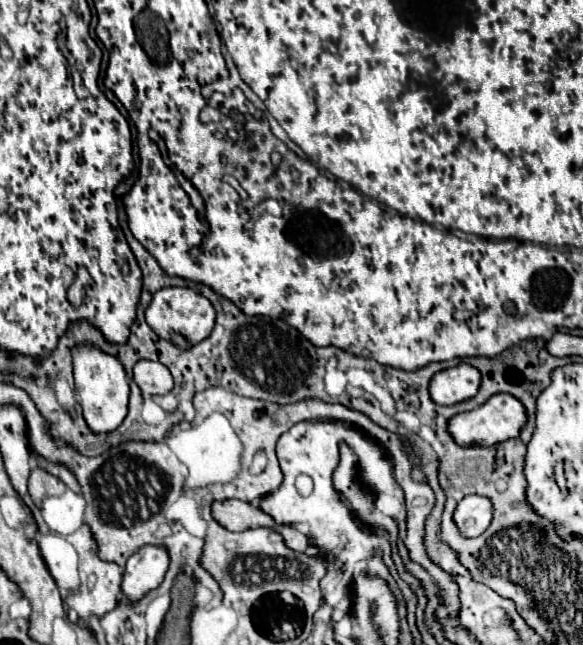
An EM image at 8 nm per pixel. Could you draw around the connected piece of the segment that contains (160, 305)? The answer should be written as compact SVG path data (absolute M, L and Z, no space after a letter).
M163 288L153 296L147 308L147 324L163 340L175 344L181 350L187 350L211 334L215 324L215 310L205 296L191 288Z

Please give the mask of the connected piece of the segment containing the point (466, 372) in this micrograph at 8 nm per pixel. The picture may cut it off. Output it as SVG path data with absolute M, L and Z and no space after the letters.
M457 364L453 368L445 368L431 378L429 392L431 400L439 406L451 406L463 400L469 400L477 394L481 384L481 374L477 368L469 364Z

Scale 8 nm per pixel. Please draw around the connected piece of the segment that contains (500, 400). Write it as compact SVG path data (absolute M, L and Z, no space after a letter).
M495 394L479 408L453 416L451 424L447 424L447 432L451 432L451 438L459 446L493 446L519 436L523 424L525 424L525 408L521 406L521 402L511 394Z

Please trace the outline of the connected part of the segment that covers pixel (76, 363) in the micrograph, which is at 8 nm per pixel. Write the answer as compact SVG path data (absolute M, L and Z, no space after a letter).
M77 346L73 350L73 374L75 388L81 398L83 418L91 432L113 432L115 428L119 428L119 424L127 416L129 402L129 384L119 360L103 354L95 346Z

